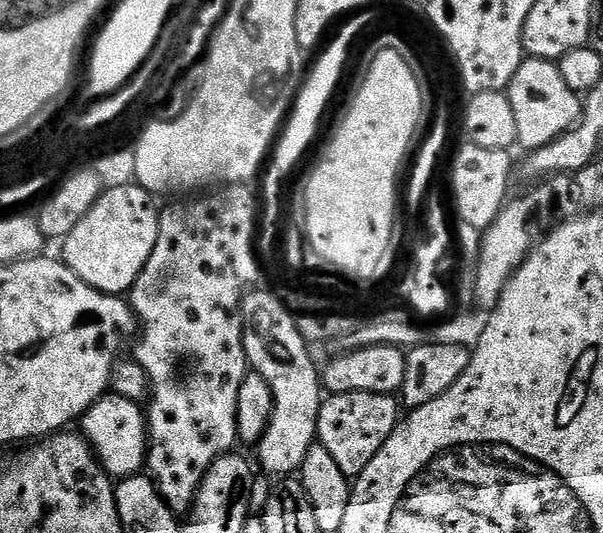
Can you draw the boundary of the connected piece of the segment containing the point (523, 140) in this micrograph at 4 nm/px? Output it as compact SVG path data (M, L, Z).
M526 57L508 88L511 109L515 111L517 146L522 151L538 150L573 129L581 120L582 99L567 88L556 61Z

